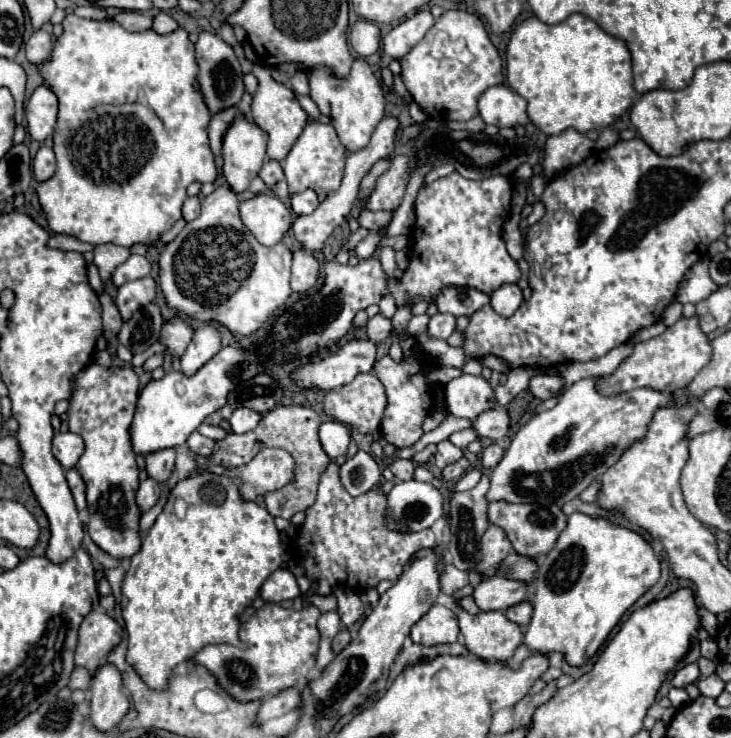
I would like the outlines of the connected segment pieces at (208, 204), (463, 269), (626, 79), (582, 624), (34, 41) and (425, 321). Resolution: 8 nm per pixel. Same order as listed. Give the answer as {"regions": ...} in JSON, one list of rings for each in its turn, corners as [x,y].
{"regions":[[[[217,187],[211,195],[203,197],[201,215],[189,221],[185,229],[165,245],[159,257],[159,287],[169,309],[175,309],[177,313],[197,321],[219,323],[233,335],[249,337],[261,327],[267,327],[291,295],[291,251],[283,243],[275,247],[257,243],[257,239],[241,223],[237,209],[237,195],[229,187]]],[[[453,171],[447,177],[435,179],[431,185],[423,185],[415,201],[417,219],[415,219],[415,229],[411,231],[411,239],[415,243],[409,247],[411,263],[403,273],[401,281],[395,281],[395,279],[391,281],[391,293],[395,295],[397,303],[403,303],[403,301],[415,303],[421,297],[431,303],[437,297],[437,293],[447,285],[459,285],[459,287],[469,285],[479,291],[493,293],[505,283],[517,283],[521,277],[519,267],[509,257],[505,243],[501,239],[503,221],[511,211],[511,191],[513,191],[513,183],[509,181],[509,177],[493,175],[487,179],[471,181],[471,179],[463,179],[457,171]]],[[[571,15],[569,19],[565,19],[563,23],[557,23],[557,25],[547,25],[543,21],[539,21],[537,17],[529,17],[525,21],[521,21],[517,25],[517,29],[513,31],[511,35],[511,41],[509,41],[509,47],[507,47],[507,83],[509,87],[516,93],[521,95],[523,99],[527,99],[527,113],[529,113],[529,119],[535,123],[537,129],[541,129],[545,135],[559,135],[563,133],[565,129],[577,129],[579,133],[587,133],[591,129],[603,129],[603,127],[609,127],[617,121],[617,117],[629,109],[629,105],[633,103],[633,73],[631,73],[631,53],[625,45],[625,41],[605,33],[593,19],[585,17],[585,15]]],[[[583,513],[569,515],[565,531],[559,535],[549,555],[539,559],[539,577],[535,581],[533,619],[525,631],[523,645],[529,651],[547,655],[551,651],[563,653],[571,667],[583,667],[605,643],[613,627],[629,611],[629,607],[659,581],[659,561],[651,545],[635,531],[615,527],[607,519],[591,519]]],[[[39,29],[31,35],[31,39],[27,41],[25,45],[27,49],[27,59],[35,65],[41,65],[45,63],[45,59],[49,59],[51,55],[51,49],[53,49],[53,39],[51,39],[51,33],[47,33],[45,29]]],[[[423,313],[423,315],[413,315],[411,321],[409,321],[409,325],[407,325],[407,331],[415,337],[415,333],[425,331],[427,325],[429,325],[429,315],[427,315],[427,313]]]]}

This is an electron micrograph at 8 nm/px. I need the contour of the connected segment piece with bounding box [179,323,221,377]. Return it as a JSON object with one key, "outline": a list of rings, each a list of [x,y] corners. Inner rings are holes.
{"outline":[[[203,325],[193,333],[191,343],[187,345],[185,353],[181,355],[181,373],[185,377],[195,375],[213,355],[221,351],[221,337],[213,325]]]}

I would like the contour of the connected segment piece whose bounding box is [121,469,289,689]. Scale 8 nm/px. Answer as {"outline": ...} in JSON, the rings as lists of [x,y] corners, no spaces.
{"outline":[[[191,471],[171,489],[161,515],[143,537],[141,549],[131,557],[131,567],[125,573],[121,609],[129,635],[127,663],[149,687],[161,689],[173,667],[191,659],[201,647],[237,643],[239,615],[259,595],[261,583],[287,559],[289,553],[281,545],[279,531],[265,507],[245,501],[237,483],[225,473]]]}

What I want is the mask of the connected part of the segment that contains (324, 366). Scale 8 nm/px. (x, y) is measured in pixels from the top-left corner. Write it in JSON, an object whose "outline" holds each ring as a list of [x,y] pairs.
{"outline":[[[353,339],[353,341],[347,341],[345,345],[341,345],[339,349],[335,349],[333,353],[327,353],[321,359],[309,361],[305,365],[297,365],[289,373],[289,377],[295,381],[295,385],[299,389],[331,391],[331,389],[337,389],[337,387],[341,387],[345,383],[351,383],[355,375],[371,371],[373,363],[375,363],[375,343],[371,339]]]}

